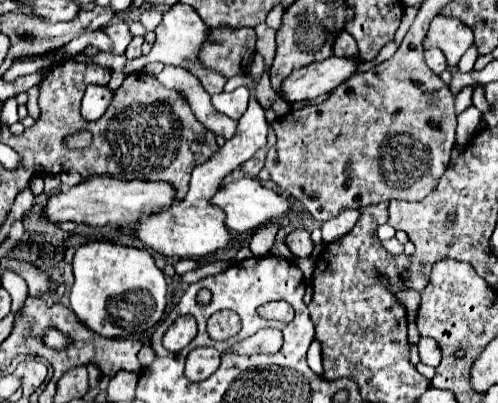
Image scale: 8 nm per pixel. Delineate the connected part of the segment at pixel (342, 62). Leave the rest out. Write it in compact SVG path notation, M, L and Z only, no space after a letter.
M331 57L321 63L311 63L287 75L281 83L281 99L289 105L299 101L313 101L317 95L329 93L339 83L347 81L359 63L351 63L351 59Z

